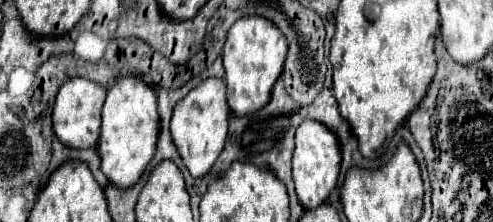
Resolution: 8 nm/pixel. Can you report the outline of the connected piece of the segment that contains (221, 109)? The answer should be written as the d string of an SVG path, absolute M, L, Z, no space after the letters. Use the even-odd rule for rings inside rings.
M216 77L204 79L198 87L188 91L188 95L180 99L178 105L174 107L170 121L172 139L184 165L194 177L206 175L214 165L214 161L218 159L228 135L228 117L230 109L226 105L226 83Z

